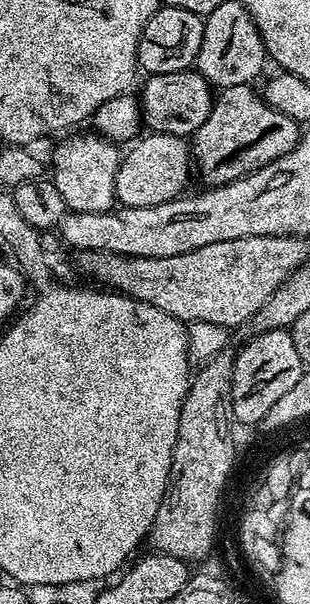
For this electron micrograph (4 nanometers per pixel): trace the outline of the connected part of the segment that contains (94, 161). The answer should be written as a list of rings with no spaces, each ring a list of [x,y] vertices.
[[[74,132],[66,136],[71,136],[71,138],[63,137],[61,139],[63,142],[54,150],[54,175],[52,175],[54,187],[58,189],[60,196],[64,196],[64,204],[66,205],[67,211],[83,214],[84,212],[113,210],[115,209],[116,199],[118,197],[116,176],[118,175],[118,163],[120,161],[119,147],[111,142],[109,138],[101,137],[97,133],[78,133],[82,132]]]

